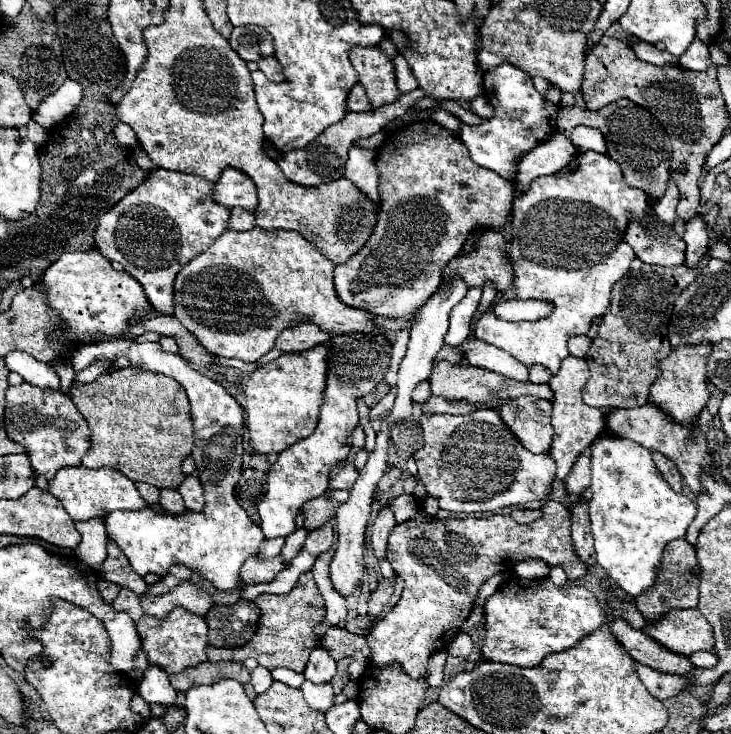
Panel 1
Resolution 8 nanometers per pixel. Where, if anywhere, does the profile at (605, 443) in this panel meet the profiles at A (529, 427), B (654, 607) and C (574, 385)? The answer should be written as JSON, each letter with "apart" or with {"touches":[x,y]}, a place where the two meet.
{"A":"apart","B":{"touches":[658,566]},"C":{"touches":[594,438]}}

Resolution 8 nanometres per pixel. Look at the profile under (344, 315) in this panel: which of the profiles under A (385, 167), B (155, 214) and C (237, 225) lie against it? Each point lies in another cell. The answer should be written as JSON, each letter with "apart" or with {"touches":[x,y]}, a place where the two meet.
{"A":{"touches":[340,296]},"B":{"touches":[187,263]},"C":{"touches":[240,231]}}

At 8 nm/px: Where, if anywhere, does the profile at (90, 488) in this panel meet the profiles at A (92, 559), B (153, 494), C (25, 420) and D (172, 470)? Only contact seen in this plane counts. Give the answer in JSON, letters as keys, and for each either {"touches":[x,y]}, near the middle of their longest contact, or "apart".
{"A":{"touches":[90,518]},"B":{"touches":[139,493]},"C":{"touches":[63,467]},"D":{"touches":[112,469]}}

